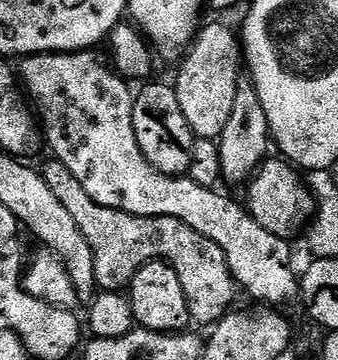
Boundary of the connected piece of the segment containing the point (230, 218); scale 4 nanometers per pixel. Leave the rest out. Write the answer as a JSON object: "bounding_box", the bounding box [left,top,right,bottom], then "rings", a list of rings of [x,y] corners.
{"bounding_box":[18,51,298,306],"rings":[[[95,51],[87,52],[53,52],[47,56],[26,56],[19,61],[18,80],[23,91],[30,97],[34,105],[35,115],[42,125],[43,139],[47,147],[52,147],[51,155],[62,161],[66,170],[78,182],[82,182],[82,190],[94,198],[98,206],[106,206],[110,210],[122,210],[135,216],[169,216],[178,218],[178,222],[186,222],[190,230],[198,230],[202,238],[210,238],[222,254],[226,254],[226,262],[232,271],[237,285],[244,288],[260,306],[284,306],[298,296],[298,272],[292,269],[292,252],[289,241],[270,234],[270,230],[262,230],[258,222],[248,213],[247,207],[228,196],[216,192],[215,187],[207,188],[194,182],[187,174],[167,176],[162,174],[142,154],[138,146],[138,138],[134,134],[134,114],[132,102],[134,92],[129,81],[116,75],[107,63],[96,57]]]}

